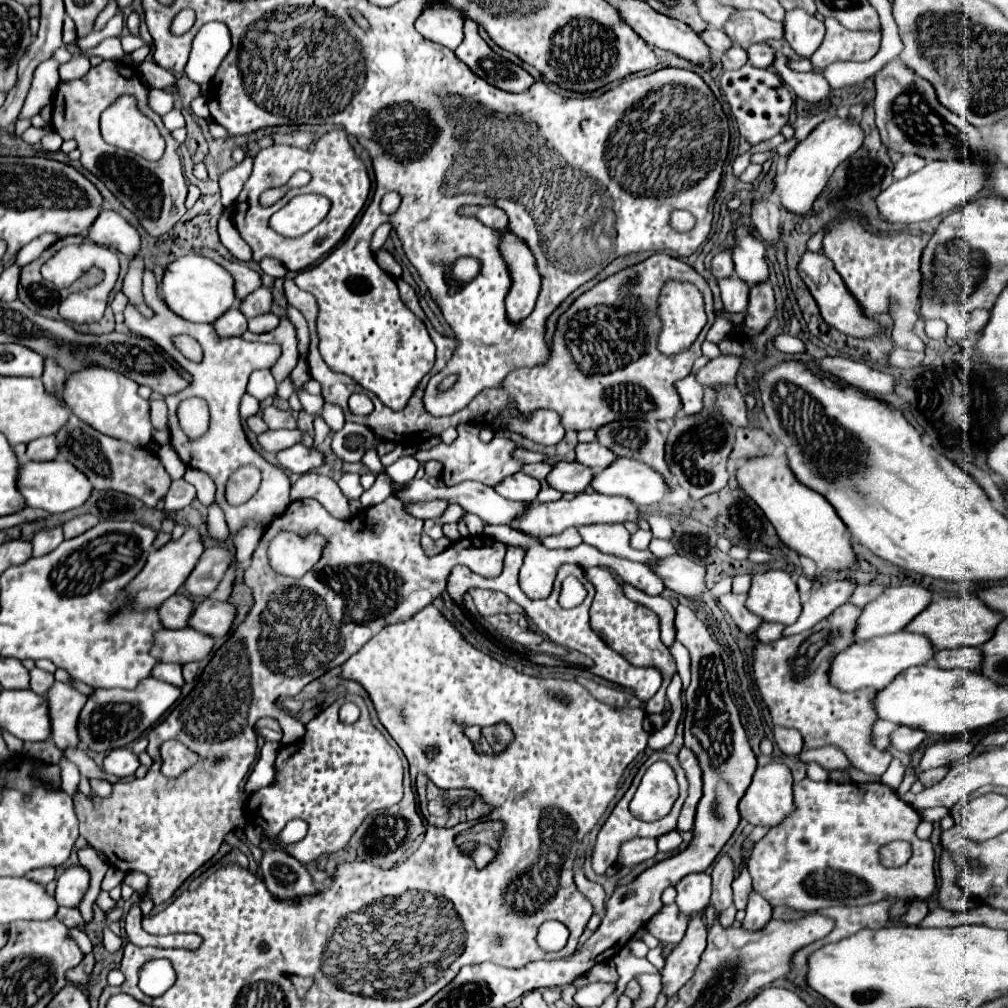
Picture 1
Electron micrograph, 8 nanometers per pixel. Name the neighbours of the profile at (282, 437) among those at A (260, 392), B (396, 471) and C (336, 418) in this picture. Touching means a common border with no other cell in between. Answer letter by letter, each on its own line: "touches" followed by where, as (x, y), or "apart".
A: apart
B: apart
C: apart

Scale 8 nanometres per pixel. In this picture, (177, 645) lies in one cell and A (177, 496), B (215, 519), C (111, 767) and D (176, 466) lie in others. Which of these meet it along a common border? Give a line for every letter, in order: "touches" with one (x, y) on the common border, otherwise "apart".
A: apart
B: apart
C: apart
D: apart

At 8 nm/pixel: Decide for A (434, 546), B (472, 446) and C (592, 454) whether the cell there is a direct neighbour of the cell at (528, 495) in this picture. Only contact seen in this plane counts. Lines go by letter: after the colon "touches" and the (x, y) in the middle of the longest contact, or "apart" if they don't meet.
A: apart
B: touches (506, 477)
C: apart

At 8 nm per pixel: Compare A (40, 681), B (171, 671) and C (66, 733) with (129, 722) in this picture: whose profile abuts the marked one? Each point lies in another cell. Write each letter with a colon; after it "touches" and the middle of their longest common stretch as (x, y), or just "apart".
A: apart
B: touches (165, 681)
C: touches (77, 720)

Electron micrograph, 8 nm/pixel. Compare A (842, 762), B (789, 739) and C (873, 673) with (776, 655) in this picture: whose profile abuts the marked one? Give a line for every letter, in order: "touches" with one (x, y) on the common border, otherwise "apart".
A: touches (836, 746)
B: touches (793, 729)
C: touches (838, 687)

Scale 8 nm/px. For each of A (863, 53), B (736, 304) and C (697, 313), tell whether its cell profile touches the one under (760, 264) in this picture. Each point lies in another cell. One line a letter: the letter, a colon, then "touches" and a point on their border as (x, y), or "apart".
A: apart
B: touches (742, 280)
C: apart

